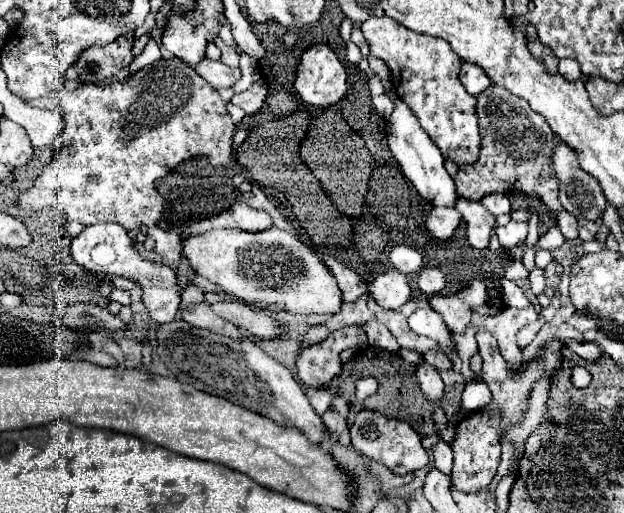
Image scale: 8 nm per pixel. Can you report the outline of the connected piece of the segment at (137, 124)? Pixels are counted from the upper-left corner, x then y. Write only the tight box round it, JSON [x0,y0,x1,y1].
[17,57,236,231]

